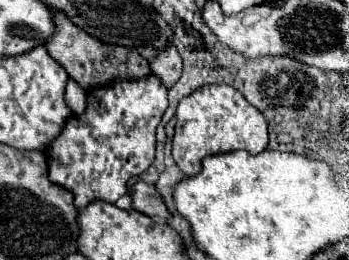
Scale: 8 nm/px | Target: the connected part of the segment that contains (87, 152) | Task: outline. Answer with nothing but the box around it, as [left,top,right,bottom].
[47,73,169,207]

